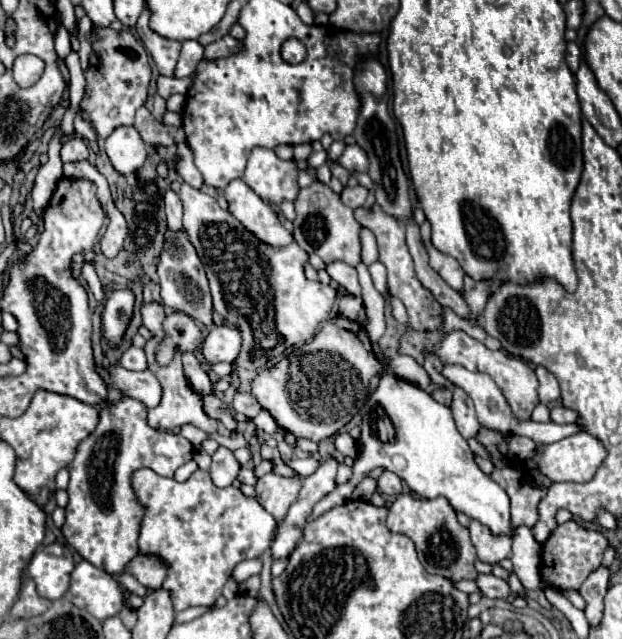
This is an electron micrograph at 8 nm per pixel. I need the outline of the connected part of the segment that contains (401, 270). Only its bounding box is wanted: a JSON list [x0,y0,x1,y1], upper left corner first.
[355,206,443,332]

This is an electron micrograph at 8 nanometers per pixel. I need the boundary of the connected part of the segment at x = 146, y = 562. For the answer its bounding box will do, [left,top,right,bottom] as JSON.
[125,554,165,590]

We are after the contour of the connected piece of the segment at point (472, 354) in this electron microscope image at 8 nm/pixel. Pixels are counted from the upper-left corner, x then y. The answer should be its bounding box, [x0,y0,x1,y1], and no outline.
[433,330,539,420]

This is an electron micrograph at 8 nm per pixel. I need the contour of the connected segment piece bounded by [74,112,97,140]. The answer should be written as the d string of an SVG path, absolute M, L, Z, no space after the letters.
M78 112L75 115L74 119L74 129L77 133L79 133L82 138L88 139L88 140L96 140L96 132L94 129L90 126L88 122L83 120L81 116L81 112Z

